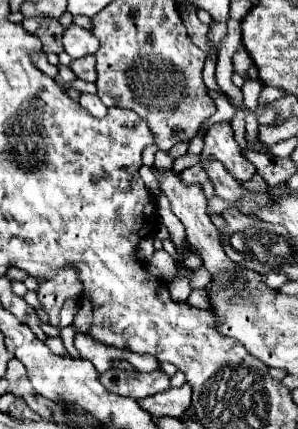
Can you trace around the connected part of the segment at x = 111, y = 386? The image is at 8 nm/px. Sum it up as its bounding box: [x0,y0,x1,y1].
[100,367,170,399]

